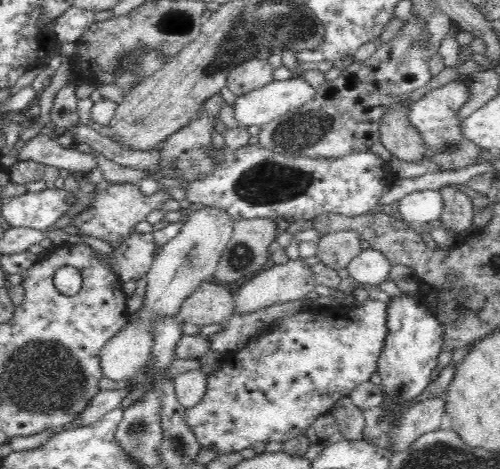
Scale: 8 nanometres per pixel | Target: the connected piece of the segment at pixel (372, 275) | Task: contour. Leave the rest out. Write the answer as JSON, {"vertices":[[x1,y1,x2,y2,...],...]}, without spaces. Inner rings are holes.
{"vertices":[[368,248,361,250,361,253,351,260,343,274,351,276,359,283,377,287,386,281,391,266,392,263,380,251]]}

